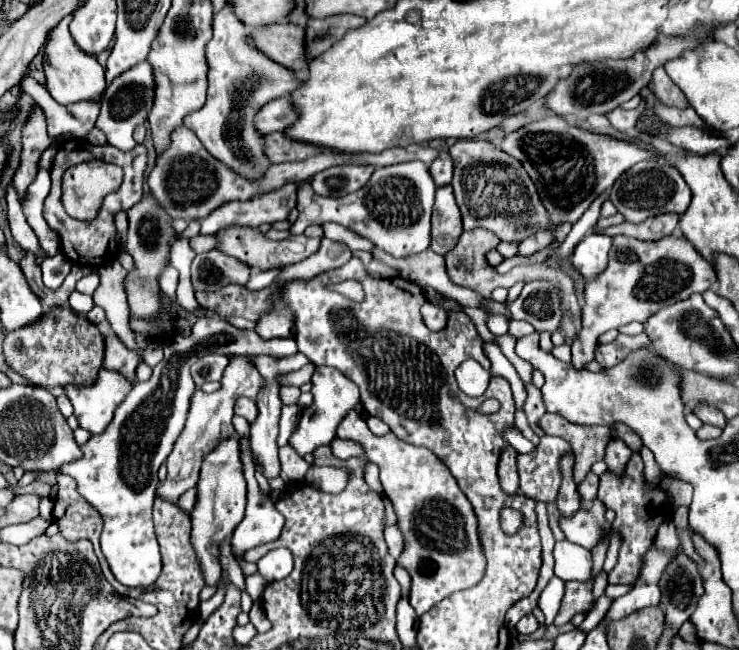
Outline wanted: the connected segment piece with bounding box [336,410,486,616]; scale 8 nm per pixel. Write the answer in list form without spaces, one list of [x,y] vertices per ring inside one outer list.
[[[356,410],[344,416],[336,436],[360,444],[366,458],[380,466],[384,492],[394,504],[398,526],[406,538],[406,548],[398,564],[412,576],[410,604],[416,614],[422,616],[446,596],[478,584],[486,570],[486,556],[478,536],[478,518],[446,464],[436,458],[434,452],[428,452],[428,448],[398,440],[394,432],[374,436]]]

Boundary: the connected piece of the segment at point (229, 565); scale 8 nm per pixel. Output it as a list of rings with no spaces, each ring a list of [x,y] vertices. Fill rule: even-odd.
[[[225,540],[222,542],[219,546],[219,550],[222,571],[226,573],[230,582],[238,587],[239,590],[243,590],[245,588],[245,577],[232,553],[230,541]]]

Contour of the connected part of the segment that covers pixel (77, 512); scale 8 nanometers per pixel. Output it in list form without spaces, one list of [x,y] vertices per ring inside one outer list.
[[[58,474],[58,496],[54,504],[54,520],[60,526],[60,532],[66,540],[80,540],[88,538],[94,544],[94,550],[98,554],[98,560],[102,564],[102,572],[108,578],[108,582],[119,594],[126,595],[126,586],[119,583],[109,568],[102,550],[100,550],[100,534],[102,534],[102,516],[98,510],[82,496],[78,496],[74,480],[70,480],[66,474]]]

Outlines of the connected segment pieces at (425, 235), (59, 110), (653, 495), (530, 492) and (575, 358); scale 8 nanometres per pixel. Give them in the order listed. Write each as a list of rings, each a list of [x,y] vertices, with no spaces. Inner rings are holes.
[[[404,162],[378,168],[368,180],[368,186],[364,186],[358,192],[352,192],[350,196],[344,196],[344,200],[322,198],[314,194],[310,184],[300,184],[296,206],[300,216],[290,228],[290,232],[302,234],[310,224],[336,222],[342,224],[344,228],[358,232],[360,236],[366,236],[390,256],[406,258],[412,254],[420,254],[430,246],[434,192],[436,192],[434,180],[428,172],[428,166],[422,162]]]
[[[27,74],[20,81],[20,87],[44,110],[50,138],[56,138],[64,132],[72,132],[76,138],[86,138],[88,132],[94,128],[102,100],[86,100],[86,102],[62,106],[46,92],[44,86],[40,86]]]
[[[634,452],[632,460],[628,462],[628,468],[624,472],[622,478],[618,478],[616,474],[610,476],[610,472],[604,472],[599,477],[599,487],[597,497],[604,502],[606,508],[612,508],[616,512],[616,520],[612,522],[612,528],[616,532],[622,534],[622,546],[620,546],[620,554],[618,554],[618,564],[614,566],[614,570],[608,574],[608,582],[610,584],[632,584],[634,578],[638,576],[638,568],[640,568],[640,558],[642,554],[648,550],[648,546],[652,544],[652,538],[656,536],[658,526],[670,516],[668,514],[668,496],[666,492],[662,492],[660,488],[644,488],[644,474],[642,474],[642,458],[638,452]]]
[[[544,436],[534,452],[518,454],[516,466],[520,476],[520,492],[538,502],[556,502],[558,488],[562,484],[558,460],[562,460],[564,454],[572,454],[570,442],[552,436]]]
[[[670,234],[662,240],[646,242],[630,236],[614,236],[608,254],[608,268],[584,286],[582,304],[582,332],[572,342],[572,366],[584,368],[586,362],[594,360],[596,338],[606,330],[618,328],[628,322],[646,322],[660,308],[686,300],[696,292],[706,292],[716,282],[712,266],[694,250],[684,238]]]

